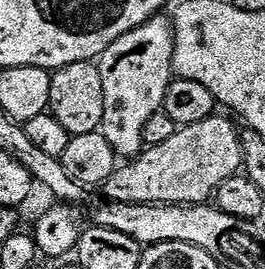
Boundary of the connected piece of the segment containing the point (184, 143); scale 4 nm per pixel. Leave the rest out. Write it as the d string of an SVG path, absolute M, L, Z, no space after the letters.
M214 116L199 124L191 124L177 129L171 140L164 144L150 146L143 153L122 165L113 173L112 181L121 185L120 197L127 202L154 204L153 202L173 202L174 207L204 206L216 195L223 183L238 177L242 169L241 130L236 121L228 122L222 116Z

